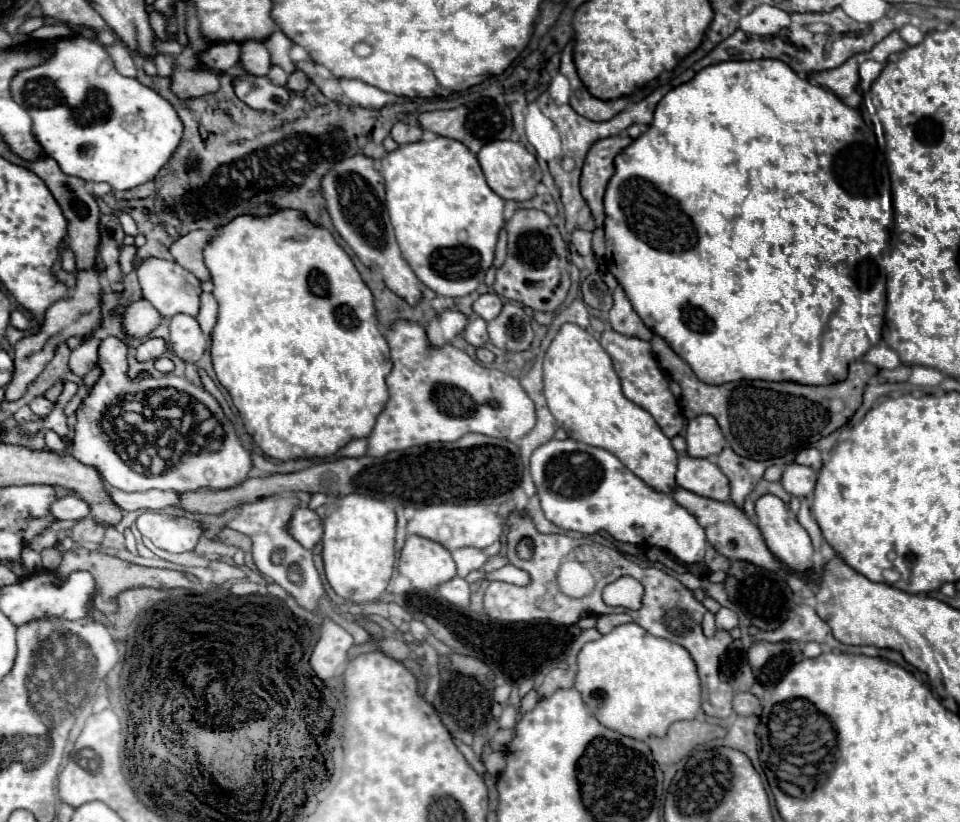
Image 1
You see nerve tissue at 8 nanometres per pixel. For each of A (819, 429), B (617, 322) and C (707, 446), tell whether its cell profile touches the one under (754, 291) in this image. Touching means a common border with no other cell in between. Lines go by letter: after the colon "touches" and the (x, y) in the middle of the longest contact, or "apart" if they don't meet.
A: touches (747, 379)
B: touches (635, 311)
C: apart

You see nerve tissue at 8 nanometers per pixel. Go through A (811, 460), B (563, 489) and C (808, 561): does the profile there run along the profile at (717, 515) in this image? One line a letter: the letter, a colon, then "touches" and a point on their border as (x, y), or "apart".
A: apart
B: touches (691, 515)
C: touches (767, 546)

